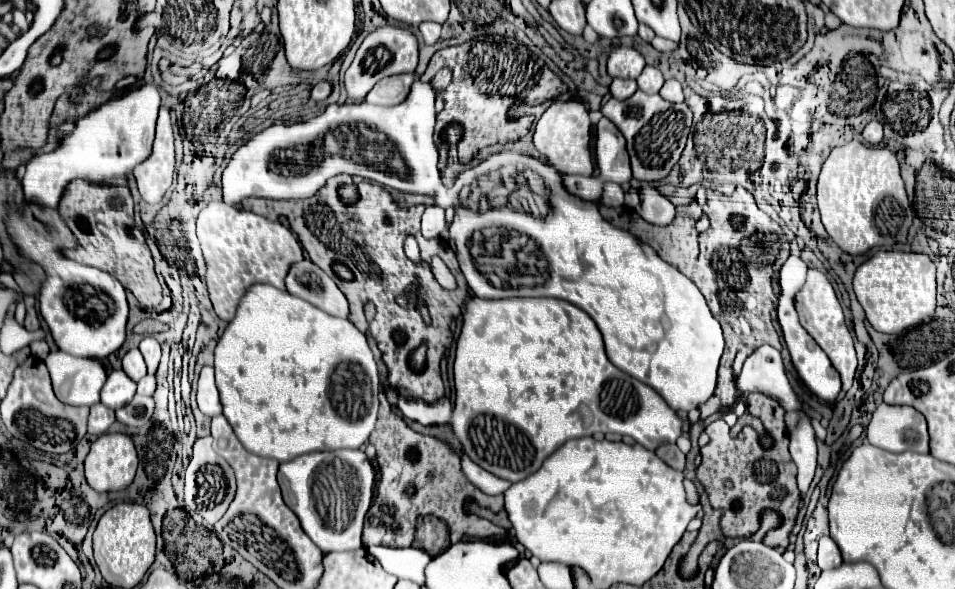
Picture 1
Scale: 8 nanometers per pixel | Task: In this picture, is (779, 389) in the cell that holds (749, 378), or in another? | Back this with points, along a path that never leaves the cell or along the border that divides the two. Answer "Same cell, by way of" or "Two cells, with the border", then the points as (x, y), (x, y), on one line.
Same cell, by way of (764, 381)

